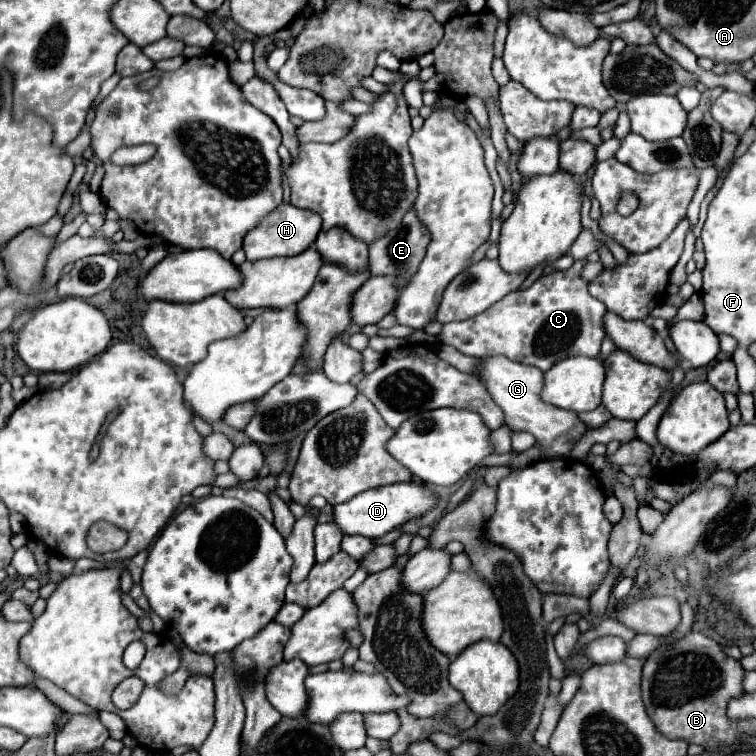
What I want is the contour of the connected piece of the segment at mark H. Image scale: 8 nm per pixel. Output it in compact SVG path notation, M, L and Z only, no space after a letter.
M282 202L276 210L264 216L246 236L242 250L246 252L246 260L264 260L274 256L294 256L312 246L318 232L322 228L322 218L312 210L300 210L290 202Z

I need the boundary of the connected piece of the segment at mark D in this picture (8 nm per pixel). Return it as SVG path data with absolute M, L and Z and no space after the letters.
M414 480L388 484L376 490L366 490L344 504L338 504L334 508L334 522L338 524L342 534L362 534L366 538L378 538L406 524L408 520L424 516L436 506L436 500L438 496L426 484L418 484Z

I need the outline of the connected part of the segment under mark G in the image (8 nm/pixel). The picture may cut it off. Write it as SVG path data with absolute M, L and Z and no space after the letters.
M490 356L480 360L476 374L486 386L492 400L504 410L504 426L512 432L530 432L540 444L542 458L568 456L572 444L588 430L584 424L580 424L574 412L564 412L552 408L550 404L542 404L540 388L544 386L544 374L538 368L528 368L526 364L512 362L504 356Z

